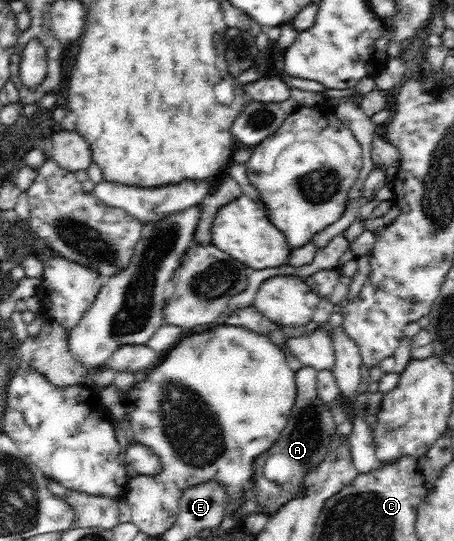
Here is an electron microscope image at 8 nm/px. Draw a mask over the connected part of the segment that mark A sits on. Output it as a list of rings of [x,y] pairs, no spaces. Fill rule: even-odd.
[[[304,366],[296,372],[297,396],[291,416],[277,442],[256,465],[254,476],[256,499],[272,512],[277,512],[290,500],[304,496],[304,492],[301,492],[304,474],[323,464],[332,438],[336,434],[337,424],[333,420],[329,403],[321,400],[317,392],[317,371],[311,366]]]

